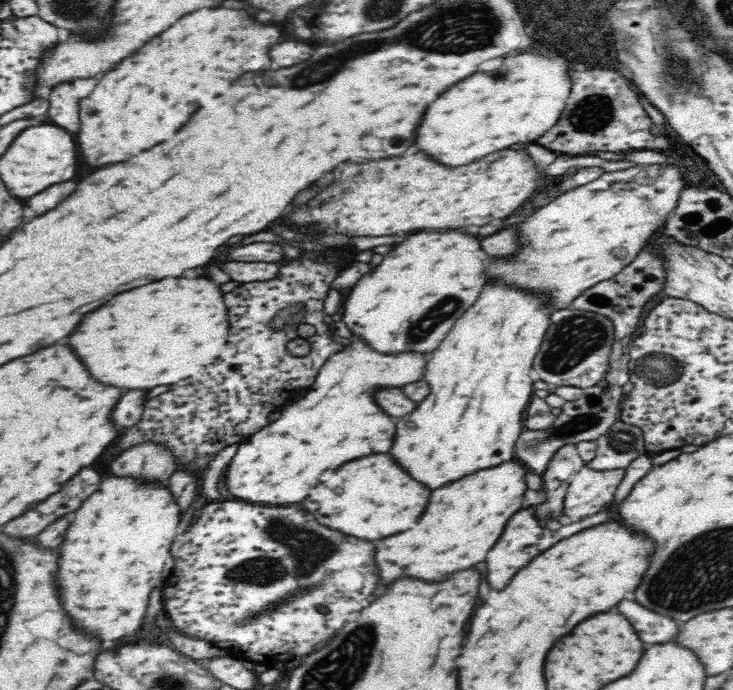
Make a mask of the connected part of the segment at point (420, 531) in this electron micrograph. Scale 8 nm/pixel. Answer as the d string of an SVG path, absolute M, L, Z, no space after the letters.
M508 459L496 466L477 470L476 474L466 474L464 478L458 478L454 482L448 482L432 492L432 500L428 504L426 514L420 518L420 522L414 526L414 530L406 530L404 534L394 534L390 538L376 542L376 560L382 570L382 586L386 586L390 580L402 574L410 574L416 578L426 580L440 580L456 570L464 570L474 566L476 562L487 558L488 551L498 542L506 524L514 513L524 508L528 487L527 477L530 470L518 459Z

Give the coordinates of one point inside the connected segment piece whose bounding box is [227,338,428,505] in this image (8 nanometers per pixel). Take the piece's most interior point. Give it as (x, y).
(337, 420)

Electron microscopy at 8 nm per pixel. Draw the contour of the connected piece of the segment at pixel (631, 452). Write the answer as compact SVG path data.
M621 420L596 438L596 443L596 456L586 466L600 472L626 469L632 460L646 454L641 428L624 424Z

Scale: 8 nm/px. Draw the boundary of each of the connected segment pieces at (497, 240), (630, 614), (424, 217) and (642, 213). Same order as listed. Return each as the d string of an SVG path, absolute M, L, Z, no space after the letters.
M512 224L508 228L502 228L486 238L482 238L484 252L492 258L514 258L518 252L522 252L524 244L520 240L520 226Z
M634 600L620 602L618 610L632 622L632 626L642 642L660 644L660 642L668 642L676 634L676 624L672 618L656 614Z
M506 148L496 154L488 154L488 158L480 158L478 162L466 166L446 166L440 164L426 152L416 152L412 156L388 156L380 160L366 162L342 162L334 168L336 184L324 190L316 200L298 208L290 220L298 226L320 224L322 228L334 228L336 232L356 232L362 236L390 236L398 232L412 232L418 228L468 228L486 224L486 220L506 218L516 212L536 194L542 173L536 162L528 154L526 148Z
M644 164L604 171L597 180L544 204L522 226L526 252L514 262L490 264L488 274L502 274L520 287L548 294L558 308L566 308L583 290L628 266L646 242L664 228L690 184L684 170L682 165Z

